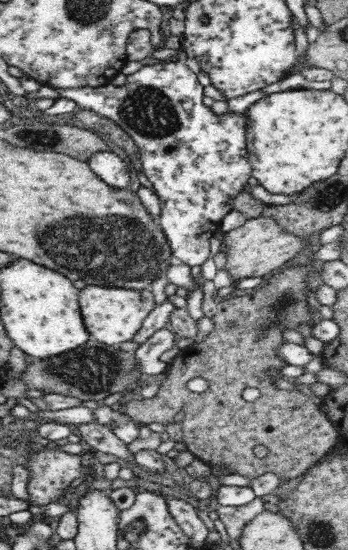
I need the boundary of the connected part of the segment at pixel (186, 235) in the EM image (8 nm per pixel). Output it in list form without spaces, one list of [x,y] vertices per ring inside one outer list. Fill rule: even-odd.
[[[179,49],[177,54],[178,58],[176,61],[160,61],[156,64],[142,65],[140,61],[129,61],[127,62],[121,72],[126,75],[125,85],[121,87],[115,87],[112,84],[103,85],[101,87],[83,87],[81,89],[56,89],[57,93],[61,98],[73,100],[77,103],[77,106],[87,109],[89,111],[94,111],[95,114],[103,116],[110,120],[113,120],[117,126],[120,126],[131,138],[134,139],[136,145],[139,147],[139,152],[141,155],[141,161],[143,162],[143,172],[146,177],[151,181],[154,191],[159,196],[159,202],[161,202],[161,215],[159,215],[158,224],[164,231],[165,236],[167,236],[168,244],[170,245],[172,254],[178,261],[181,261],[189,266],[202,265],[209,254],[211,253],[211,248],[209,247],[209,239],[213,235],[221,231],[222,220],[224,219],[226,213],[233,210],[232,199],[236,198],[240,191],[248,190],[250,187],[248,185],[248,179],[252,176],[252,167],[249,164],[249,154],[247,154],[247,144],[246,144],[246,132],[247,132],[247,116],[244,114],[236,115],[233,113],[225,113],[225,115],[216,115],[213,113],[211,107],[205,107],[203,105],[204,98],[204,87],[201,86],[199,80],[197,80],[197,74],[195,74],[186,64],[186,53]]]

